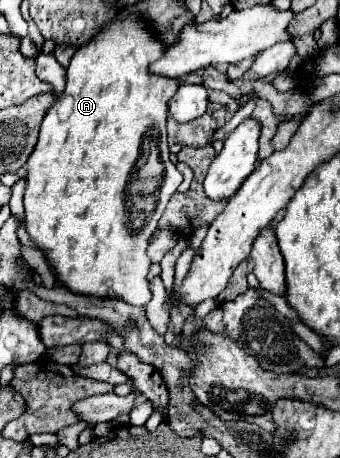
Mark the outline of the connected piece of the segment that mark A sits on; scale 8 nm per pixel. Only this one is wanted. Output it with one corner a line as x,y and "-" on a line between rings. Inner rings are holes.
139,16
109,22
93,42
75,52
67,68
65,92
45,114
39,142
27,160
29,174
25,186
25,230
33,246
43,252
47,264
53,268
57,282
73,294
115,298
139,307
151,300
147,282
151,266
147,256
149,240
159,226
169,198
183,182
181,172
169,160
165,128
167,100
177,92
179,80
149,72
149,64
161,56
165,46
145,26
147,22
-
139,156
141,166
135,166
-
135,180
141,190
131,190
-
147,180
149,192
153,192
149,198
143,196

